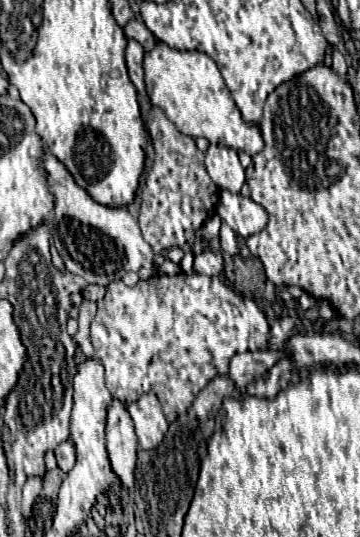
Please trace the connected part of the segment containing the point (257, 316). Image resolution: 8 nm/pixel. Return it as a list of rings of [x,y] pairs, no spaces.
[[[153,275],[147,281],[139,281],[135,287],[127,287],[123,281],[107,285],[107,293],[97,301],[97,315],[91,321],[91,343],[97,359],[105,367],[105,385],[113,399],[123,403],[137,401],[143,393],[153,391],[163,405],[165,417],[173,423],[183,415],[197,393],[217,375],[227,375],[227,365],[233,355],[245,351],[267,349],[269,323],[265,313],[249,297],[237,295],[217,275]]]

